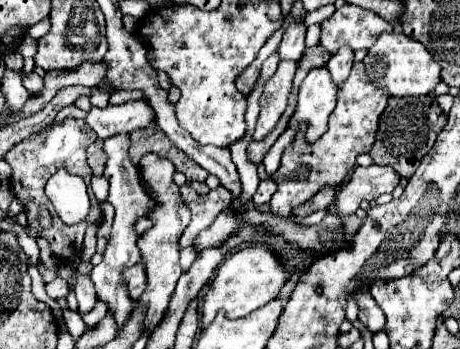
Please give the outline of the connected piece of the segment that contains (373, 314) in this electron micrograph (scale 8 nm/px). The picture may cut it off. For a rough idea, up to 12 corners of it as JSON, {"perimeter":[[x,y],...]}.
{"perimeter":[[358,291],[358,319],[372,333],[384,329],[384,313],[368,291]]}

